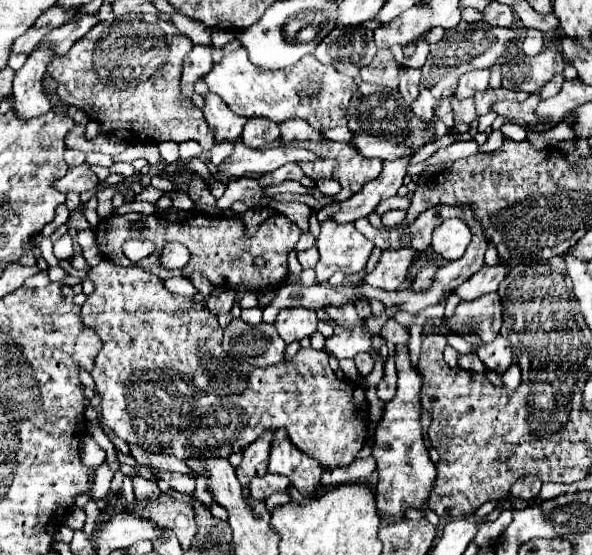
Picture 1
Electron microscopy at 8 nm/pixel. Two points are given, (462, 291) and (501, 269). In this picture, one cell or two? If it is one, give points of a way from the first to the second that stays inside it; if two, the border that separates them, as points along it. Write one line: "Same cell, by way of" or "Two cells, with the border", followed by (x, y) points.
Same cell, by way of (488, 276)

